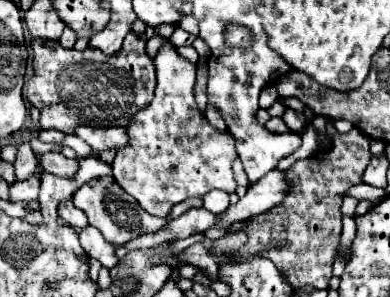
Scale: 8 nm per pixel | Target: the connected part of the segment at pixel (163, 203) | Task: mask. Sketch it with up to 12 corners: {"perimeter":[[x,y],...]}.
{"perimeter":[[157,52],[155,98],[113,178],[151,216],[235,192],[231,132],[195,102],[195,66]]}

